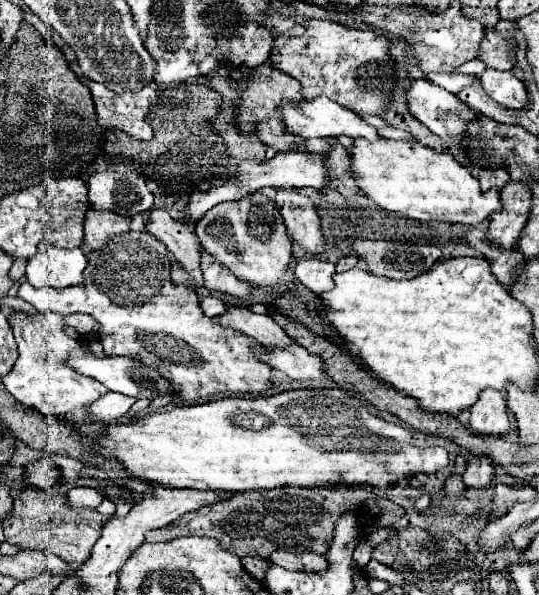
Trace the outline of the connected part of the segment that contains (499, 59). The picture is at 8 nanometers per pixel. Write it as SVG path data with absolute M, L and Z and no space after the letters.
M485 29L485 35L481 39L481 49L477 53L477 59L481 59L487 67L497 69L497 71L511 71L511 51L515 43L513 39L501 37L497 29Z

